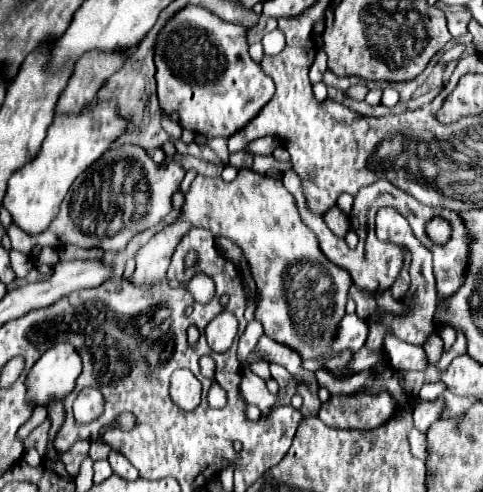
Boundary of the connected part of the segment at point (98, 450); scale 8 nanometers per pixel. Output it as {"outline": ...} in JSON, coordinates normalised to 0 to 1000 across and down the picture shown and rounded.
{"outline":[[[190,896],[184,913],[184,929],[193,937],[207,933],[222,933],[230,913],[228,909],[211,896]]]}

